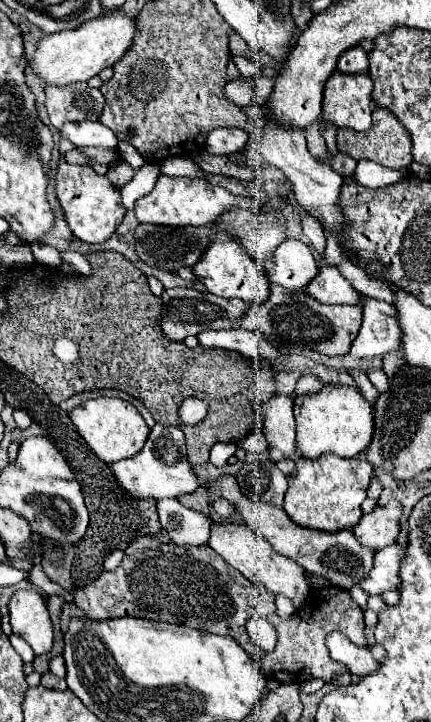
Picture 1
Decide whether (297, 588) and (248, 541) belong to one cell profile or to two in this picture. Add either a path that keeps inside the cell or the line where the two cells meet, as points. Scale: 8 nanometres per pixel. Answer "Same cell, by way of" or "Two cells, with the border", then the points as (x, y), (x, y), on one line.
Same cell, by way of (301, 584), (282, 578)

